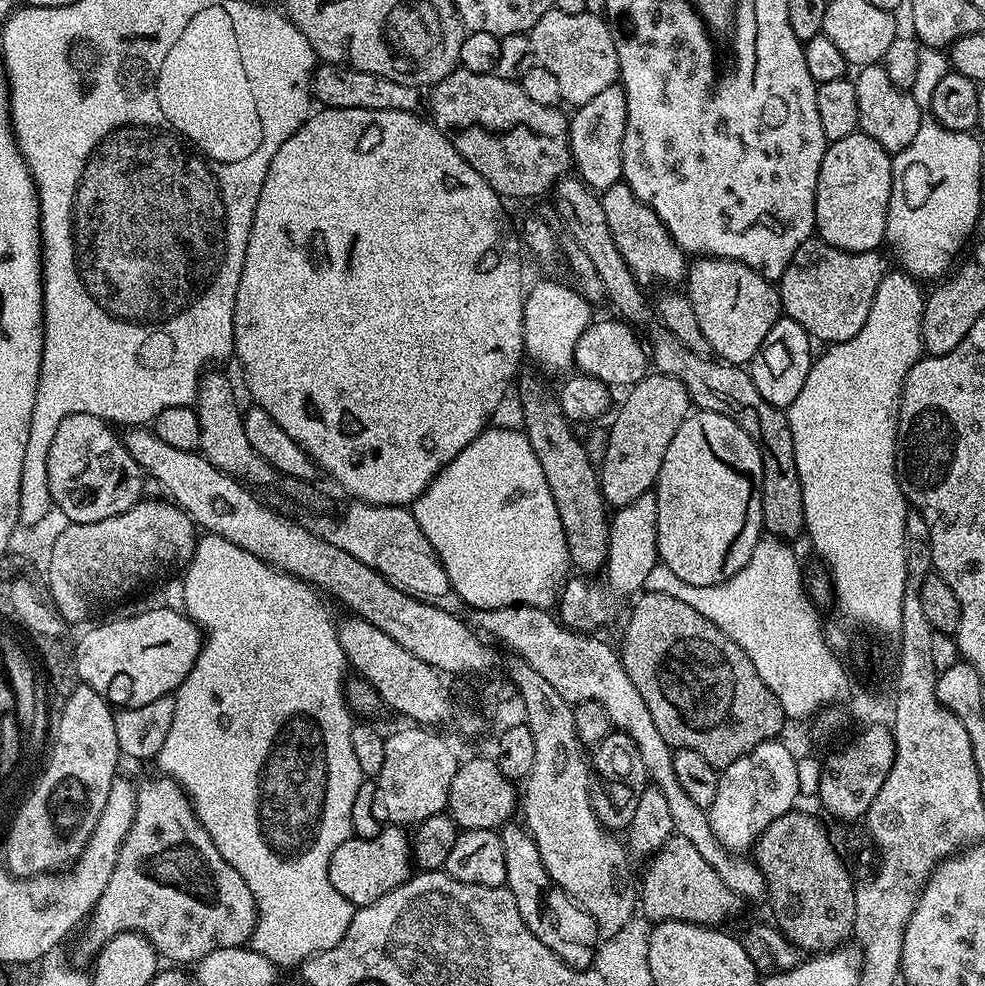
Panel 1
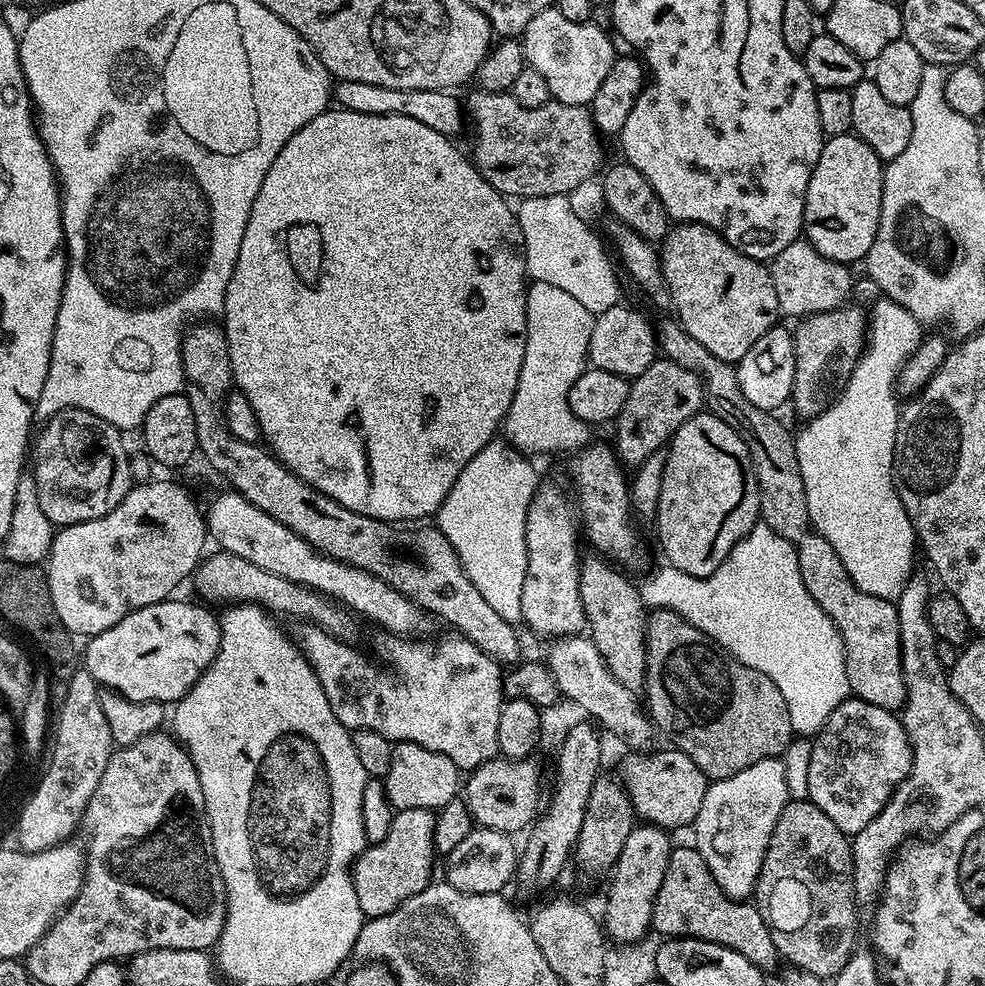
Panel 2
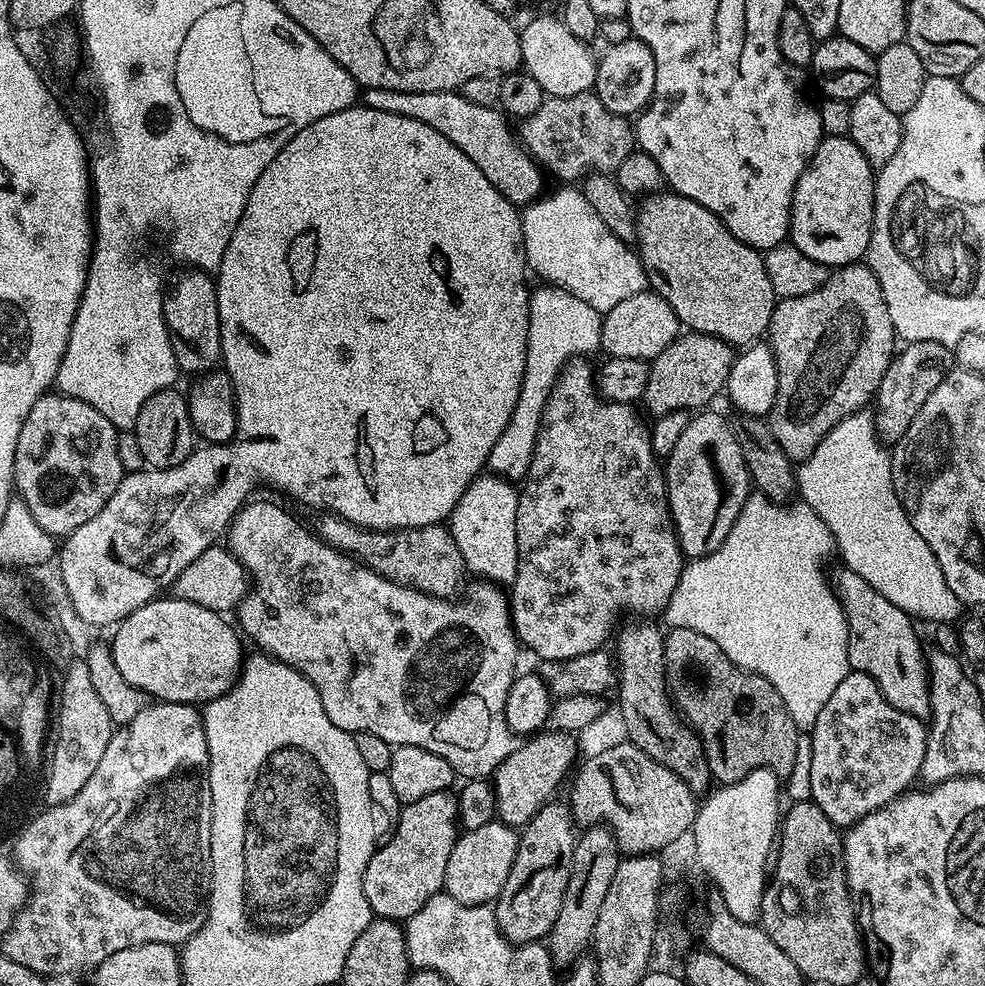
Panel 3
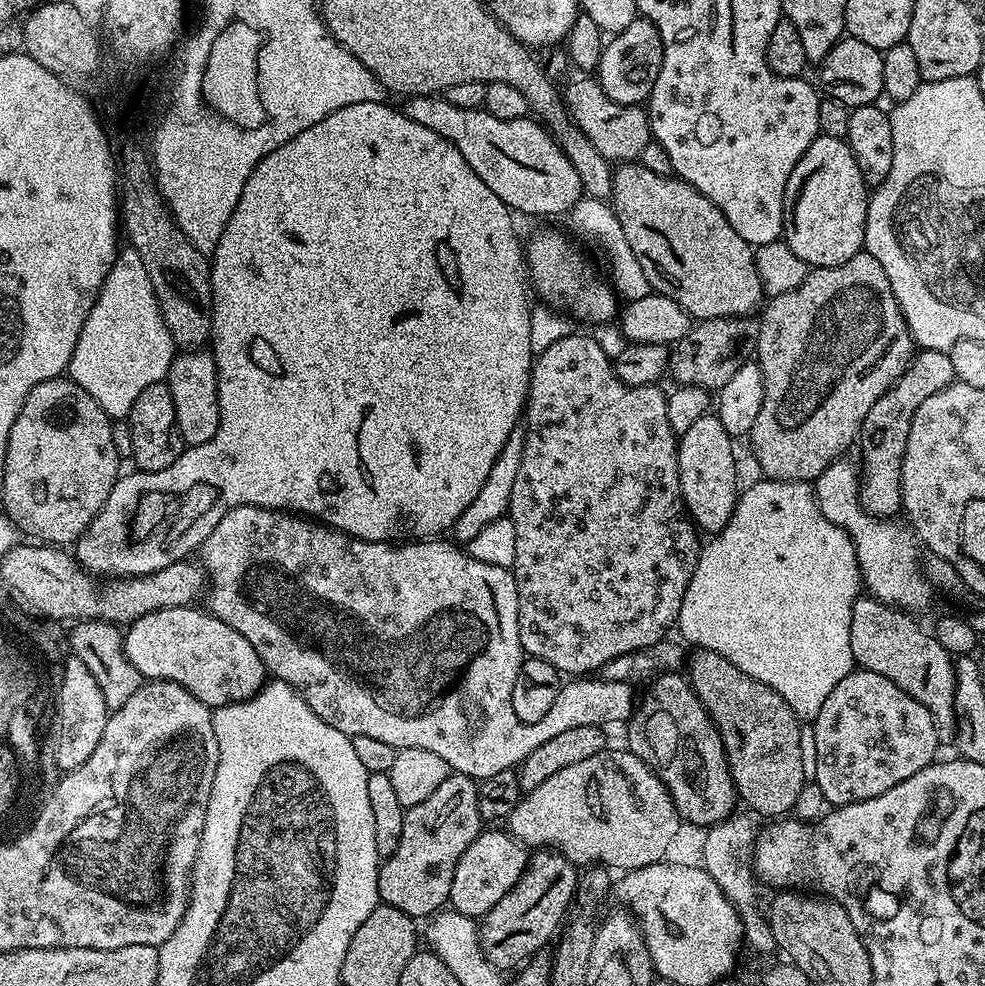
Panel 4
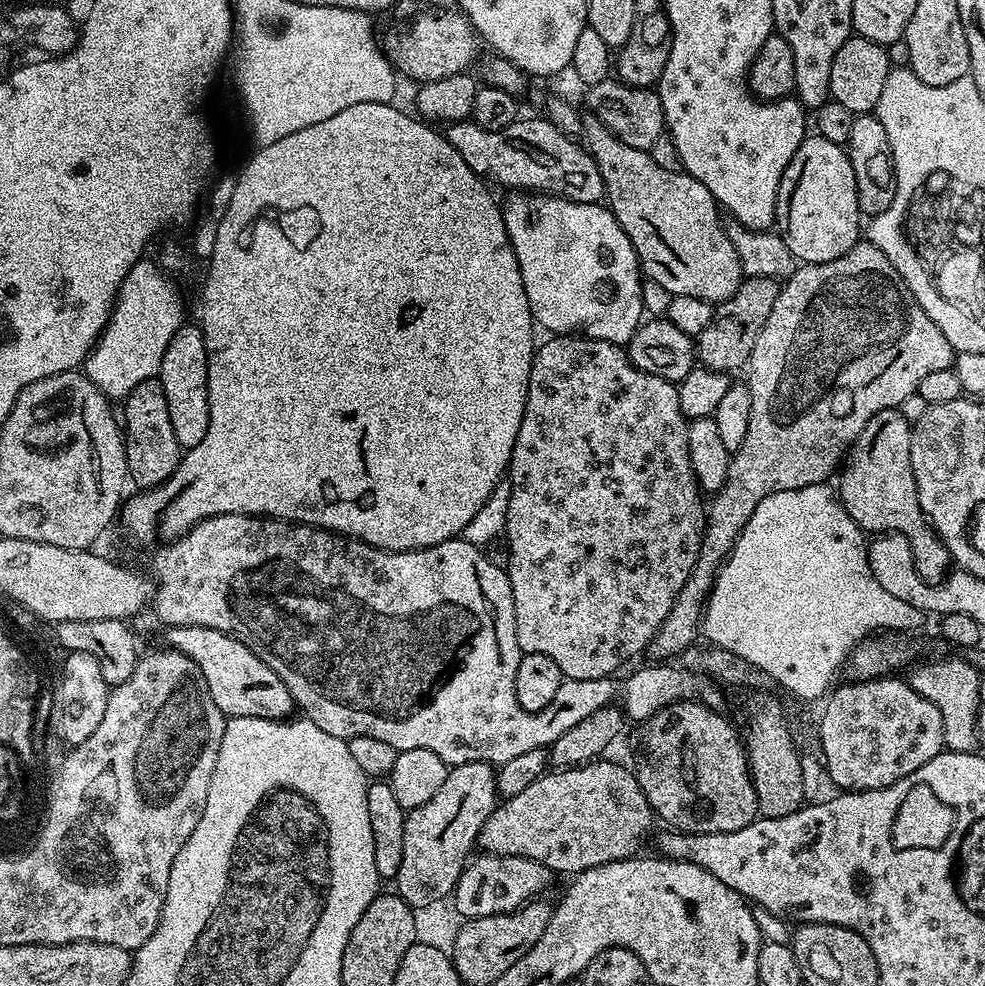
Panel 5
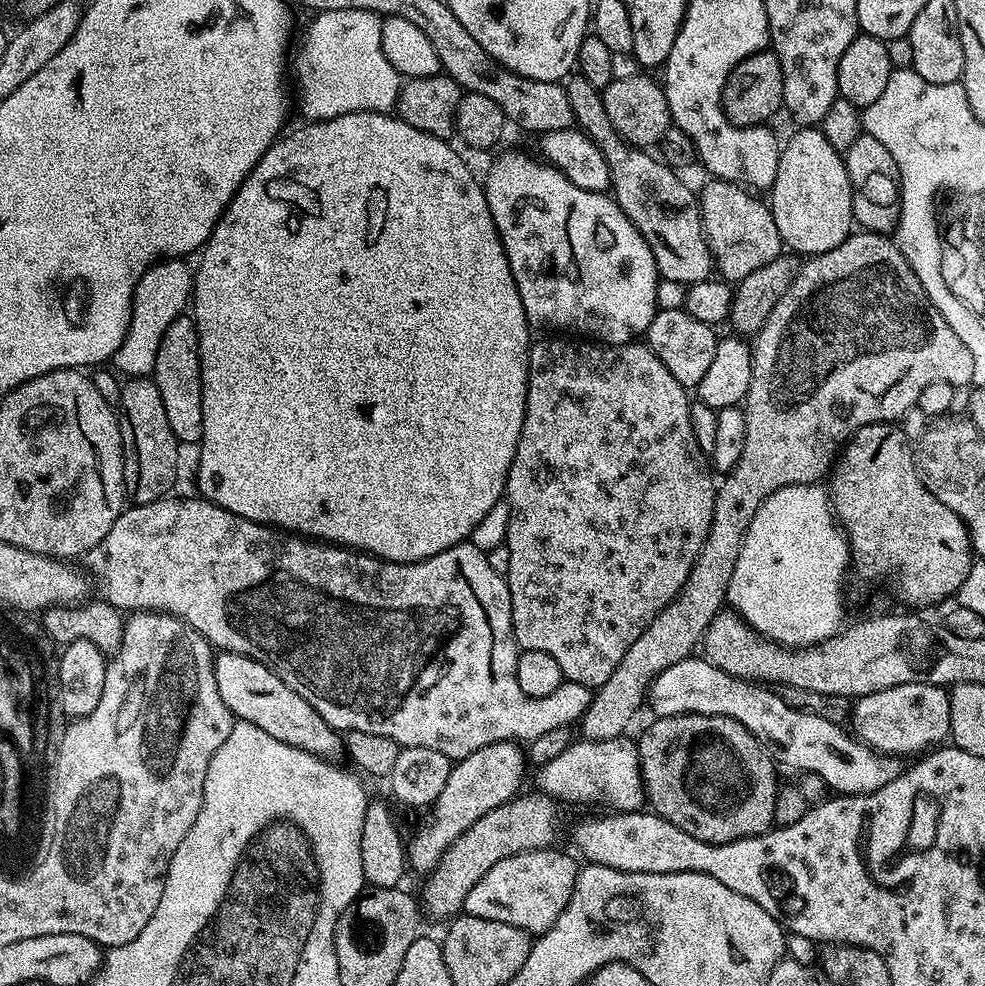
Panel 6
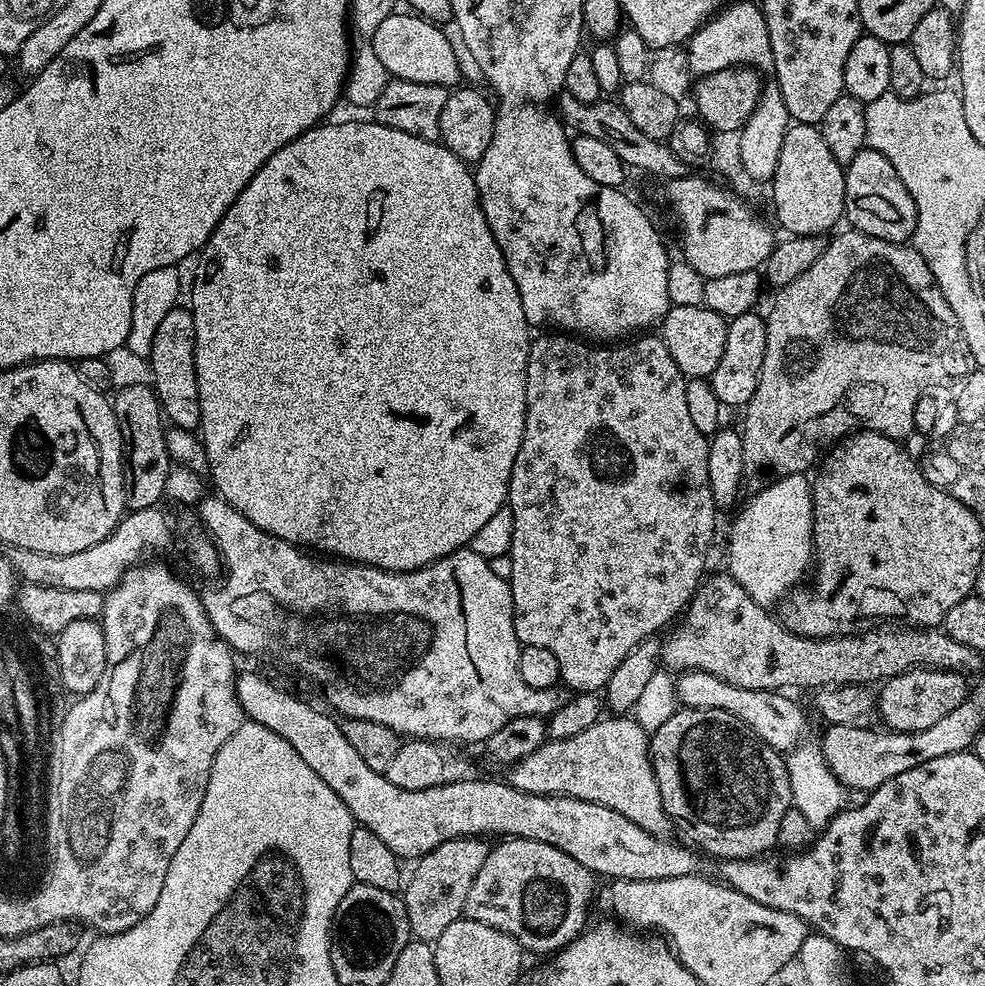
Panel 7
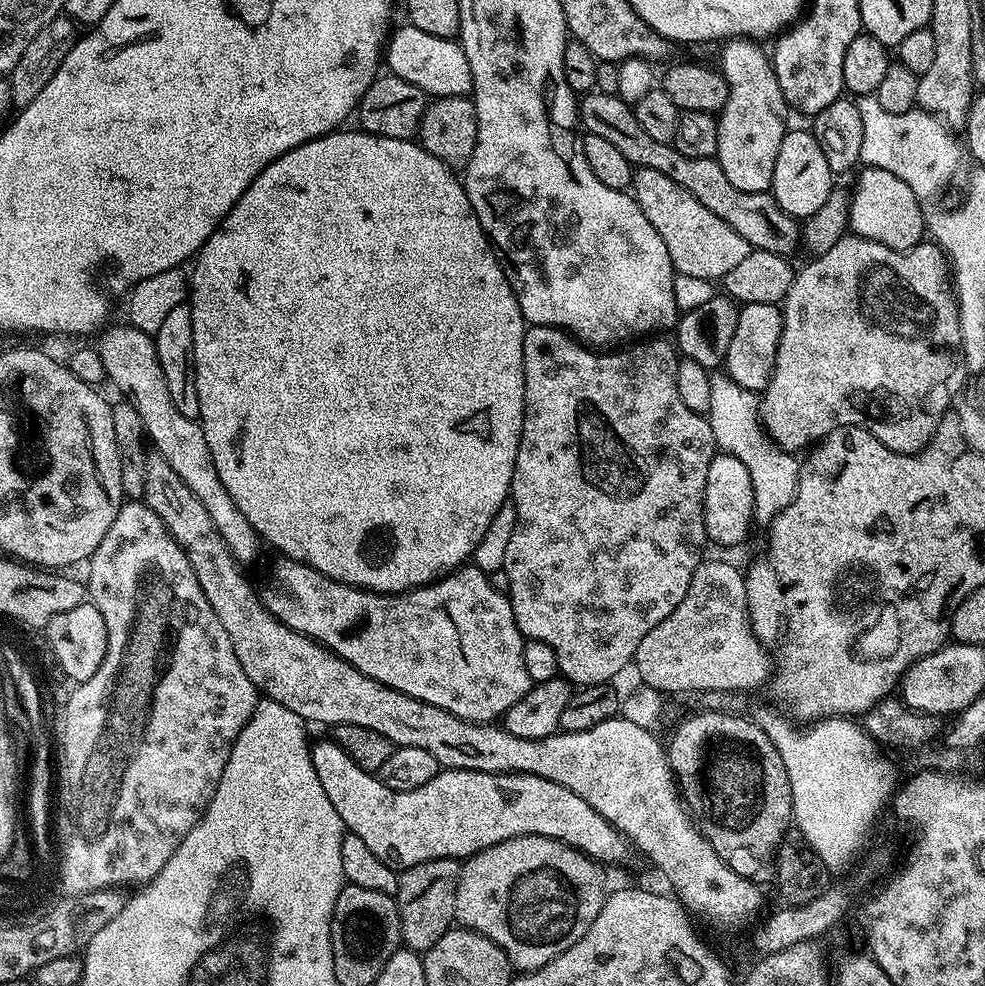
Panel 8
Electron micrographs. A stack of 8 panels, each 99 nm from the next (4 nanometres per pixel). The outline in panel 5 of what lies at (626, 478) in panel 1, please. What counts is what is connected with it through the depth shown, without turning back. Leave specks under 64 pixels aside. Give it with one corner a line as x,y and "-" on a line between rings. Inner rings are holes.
750,276
741,280
738,290
730,298
715,305
710,326
695,337
696,354
699,363
715,372
735,373
735,368
743,369
750,358
750,350
754,350
762,326
766,326
766,318
770,318
770,309
778,299
781,281

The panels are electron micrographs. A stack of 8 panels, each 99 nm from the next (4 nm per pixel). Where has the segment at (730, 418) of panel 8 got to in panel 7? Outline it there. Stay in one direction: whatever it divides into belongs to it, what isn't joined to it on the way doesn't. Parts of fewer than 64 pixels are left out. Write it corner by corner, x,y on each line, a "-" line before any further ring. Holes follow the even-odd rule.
807,475
787,476
781,480
776,480
773,484
766,485
765,488
759,489
755,493
756,496
740,513
736,516
736,521
732,524
732,533
728,536
728,568
727,575
733,576
740,583
742,590
746,590
746,594
750,594
750,598
754,598
754,602
765,606
772,606
772,603
783,601
789,593
797,587
795,585
804,576
804,571
809,571
810,565
814,560
814,549
812,546
812,486

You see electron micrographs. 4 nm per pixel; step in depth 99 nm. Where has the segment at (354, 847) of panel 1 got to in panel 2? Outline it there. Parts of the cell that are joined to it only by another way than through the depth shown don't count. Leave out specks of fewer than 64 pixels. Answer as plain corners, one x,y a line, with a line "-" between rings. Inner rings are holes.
430,808
397,811
386,838
369,843
352,861
352,885
358,894
358,906
362,906
365,917
390,914
390,910
406,902
406,898
433,883
432,859
438,856
434,846
435,822
436,812

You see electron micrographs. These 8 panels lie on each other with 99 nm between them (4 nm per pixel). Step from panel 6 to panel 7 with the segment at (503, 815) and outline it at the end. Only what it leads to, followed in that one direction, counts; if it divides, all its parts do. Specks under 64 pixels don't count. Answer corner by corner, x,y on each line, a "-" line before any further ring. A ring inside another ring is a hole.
459,836
434,846
434,850
415,861
413,868
416,869
409,876
407,873
402,888
406,918
415,939
435,942
450,922
464,916
466,894
470,894
470,886
474,886
474,878
478,878
482,862
486,862
489,847
489,841
479,836

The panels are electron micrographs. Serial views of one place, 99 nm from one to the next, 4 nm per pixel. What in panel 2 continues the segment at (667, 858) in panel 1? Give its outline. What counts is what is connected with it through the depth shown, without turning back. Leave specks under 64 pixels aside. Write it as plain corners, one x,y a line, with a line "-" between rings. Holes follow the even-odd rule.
695,846
673,847
670,866
666,866
662,886
658,889
658,898
654,898
651,931
661,932
661,937
664,938
693,936
695,940
714,942
730,950
738,950
738,954
750,958
750,962
754,962
754,966
761,970
769,970
778,961
776,947
760,909
755,903
728,897
719,888

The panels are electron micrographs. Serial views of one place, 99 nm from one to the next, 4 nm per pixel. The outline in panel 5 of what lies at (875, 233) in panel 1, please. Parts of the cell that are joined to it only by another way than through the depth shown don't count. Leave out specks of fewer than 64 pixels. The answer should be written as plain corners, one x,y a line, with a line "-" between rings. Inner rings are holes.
818,134
805,136
797,152
790,158
778,186
775,227
779,236
790,246
790,254
806,264
821,264
842,258
862,240
862,213
858,202
858,186
854,182
854,166
850,166
847,151

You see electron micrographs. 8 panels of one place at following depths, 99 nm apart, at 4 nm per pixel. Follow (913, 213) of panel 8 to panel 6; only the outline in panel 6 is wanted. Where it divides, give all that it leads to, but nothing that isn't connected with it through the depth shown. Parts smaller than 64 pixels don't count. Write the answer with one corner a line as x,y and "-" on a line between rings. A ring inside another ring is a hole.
861,134
843,158
852,187
853,221
865,232
891,233
900,220
900,175
890,150
878,138

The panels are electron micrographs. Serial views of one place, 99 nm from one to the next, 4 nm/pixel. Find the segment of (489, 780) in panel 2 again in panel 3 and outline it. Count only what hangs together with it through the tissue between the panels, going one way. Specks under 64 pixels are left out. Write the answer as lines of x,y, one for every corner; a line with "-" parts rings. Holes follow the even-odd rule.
541,730
517,743
510,758
497,766
494,773
497,817
509,826
529,824
543,804
555,797
552,795
555,794
556,787
563,782
564,775
566,780
577,763
576,756
578,757
578,740
571,732

